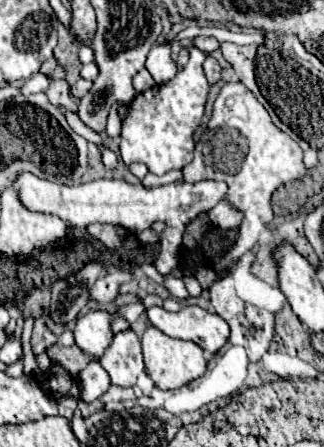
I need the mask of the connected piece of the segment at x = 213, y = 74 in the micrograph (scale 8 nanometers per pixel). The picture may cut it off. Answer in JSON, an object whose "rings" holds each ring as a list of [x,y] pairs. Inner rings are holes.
{"rings":[[[206,57],[206,61],[204,61],[204,75],[206,75],[210,85],[216,85],[220,81],[220,65],[218,65],[218,61],[214,57]]]}

